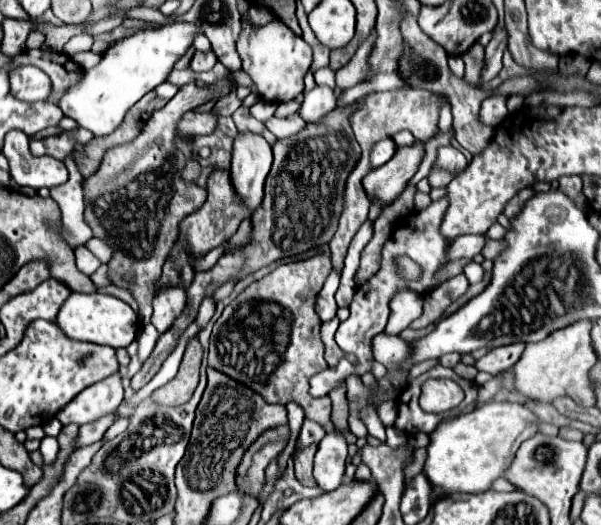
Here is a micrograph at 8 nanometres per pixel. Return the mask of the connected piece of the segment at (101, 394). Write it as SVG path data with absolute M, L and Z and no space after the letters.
M114 373L104 381L98 381L96 385L84 389L84 393L80 393L80 397L74 397L68 403L68 409L62 409L62 413L58 413L56 419L60 419L62 425L84 425L88 421L96 421L96 417L102 417L104 413L112 413L122 403L122 399L122 377L120 373Z

